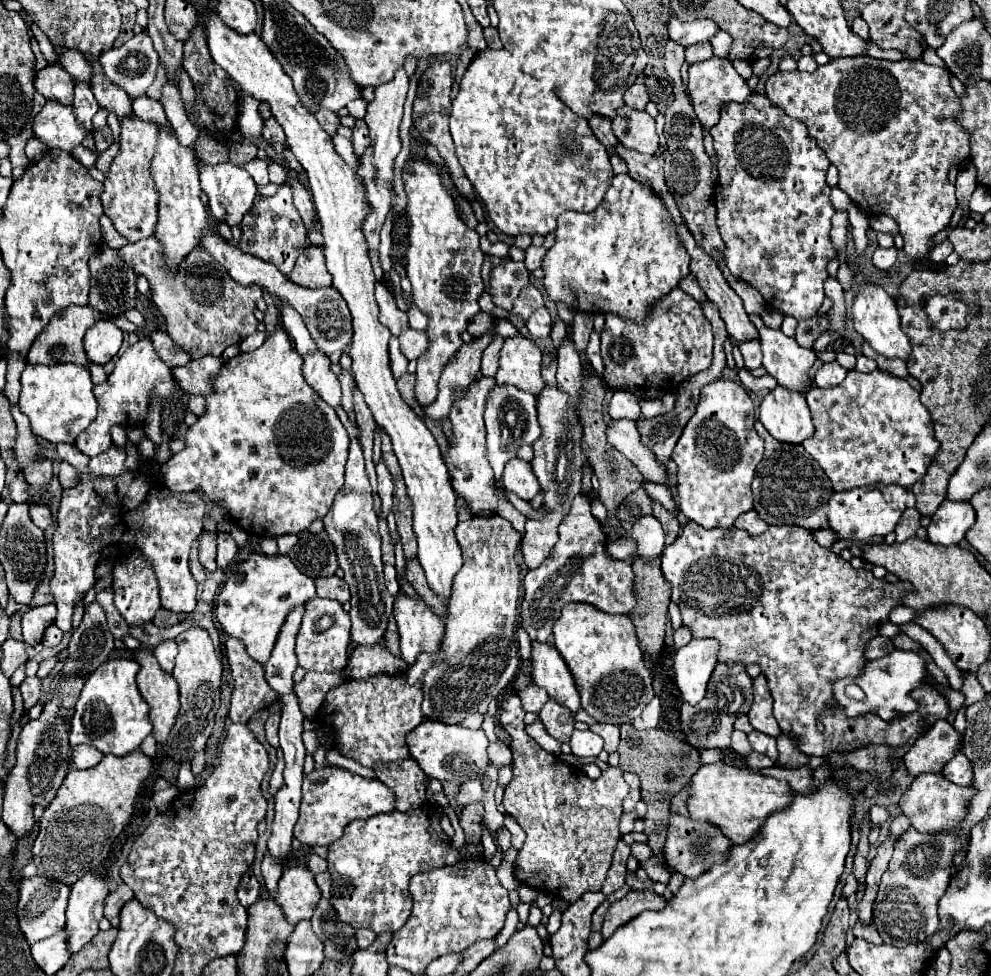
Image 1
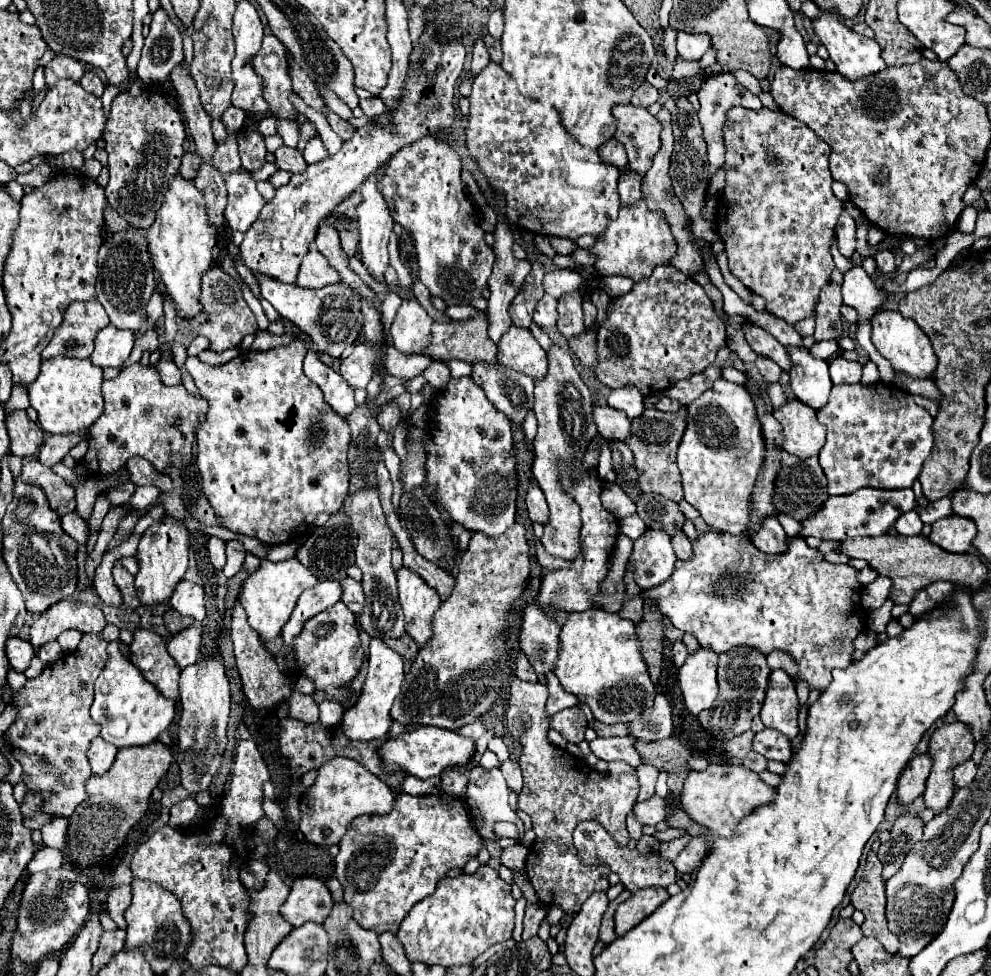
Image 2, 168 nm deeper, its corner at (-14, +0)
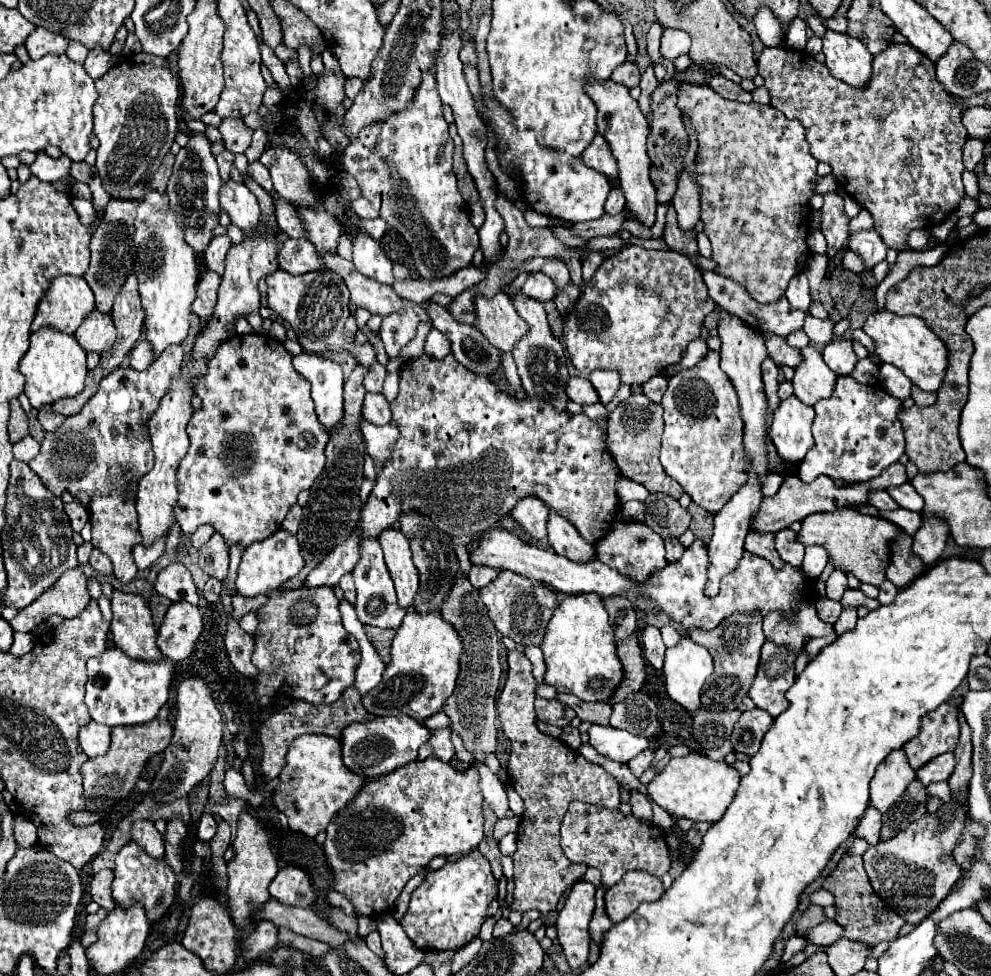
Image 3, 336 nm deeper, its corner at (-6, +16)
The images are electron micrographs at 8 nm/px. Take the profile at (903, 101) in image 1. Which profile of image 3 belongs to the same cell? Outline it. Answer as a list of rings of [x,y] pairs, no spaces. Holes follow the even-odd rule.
[[[891,44],[873,58],[873,76],[867,88],[851,88],[835,80],[825,64],[819,64],[805,50],[765,48],[757,64],[771,94],[771,104],[789,120],[799,120],[805,126],[811,154],[819,162],[827,162],[833,168],[837,186],[871,212],[875,230],[889,248],[905,250],[907,234],[913,228],[933,228],[953,214],[963,194],[961,174],[965,166],[961,150],[969,134],[961,118],[967,108],[935,80],[935,64],[927,56],[915,52],[911,44]]]

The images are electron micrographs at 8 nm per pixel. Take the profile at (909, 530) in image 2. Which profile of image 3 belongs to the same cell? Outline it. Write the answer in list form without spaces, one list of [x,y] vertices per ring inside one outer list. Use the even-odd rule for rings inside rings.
[[[871,492],[871,496],[869,496],[869,504],[871,506],[875,506],[877,510],[881,510],[881,512],[887,512],[887,510],[897,510],[899,506],[895,504],[895,500],[891,500],[891,496],[887,494],[887,492]]]

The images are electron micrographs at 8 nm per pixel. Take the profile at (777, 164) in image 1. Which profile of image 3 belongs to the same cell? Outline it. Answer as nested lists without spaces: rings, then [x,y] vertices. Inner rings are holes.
[[[679,84],[679,108],[693,120],[699,140],[697,180],[701,184],[701,220],[705,234],[713,246],[713,260],[719,264],[719,274],[735,280],[757,302],[779,300],[793,276],[801,274],[807,258],[809,236],[809,200],[817,194],[817,160],[809,152],[809,144],[799,120],[787,120],[783,112],[771,104],[735,102],[721,98],[709,86]]]

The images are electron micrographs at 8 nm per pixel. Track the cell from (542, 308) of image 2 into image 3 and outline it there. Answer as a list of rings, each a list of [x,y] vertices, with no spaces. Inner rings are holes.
[[[531,272],[523,284],[523,294],[537,302],[547,302],[547,300],[553,300],[555,286],[551,278],[545,276],[543,272]]]

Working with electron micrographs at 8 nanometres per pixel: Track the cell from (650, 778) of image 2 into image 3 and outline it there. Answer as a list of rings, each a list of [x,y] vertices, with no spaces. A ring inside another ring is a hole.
[[[643,750],[639,756],[629,760],[627,766],[635,778],[641,778],[641,774],[651,766],[651,762],[653,762],[653,750]]]

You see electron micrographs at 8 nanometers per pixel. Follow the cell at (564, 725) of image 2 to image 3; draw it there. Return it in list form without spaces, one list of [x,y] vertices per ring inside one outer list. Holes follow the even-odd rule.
[[[537,698],[535,710],[537,710],[537,718],[541,722],[547,722],[547,724],[553,724],[553,726],[559,726],[559,728],[567,726],[575,718],[575,710],[569,708],[563,702],[559,702],[557,698],[551,698],[551,700]]]

